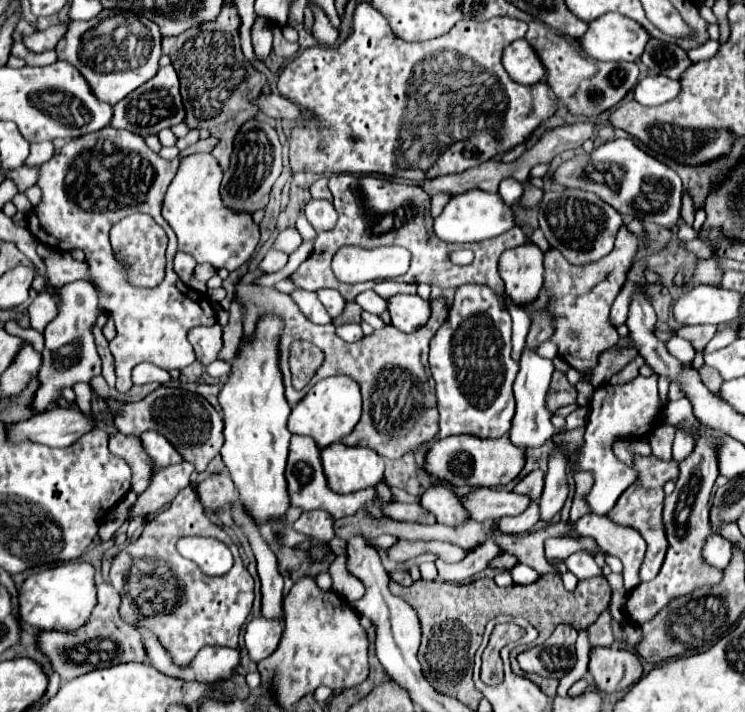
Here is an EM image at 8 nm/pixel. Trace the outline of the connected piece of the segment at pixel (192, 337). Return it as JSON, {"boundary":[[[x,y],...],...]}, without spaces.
{"boundary":[[[216,321],[212,327],[192,327],[192,331],[188,331],[188,341],[192,341],[196,359],[208,365],[216,361],[222,347],[222,325]]]}

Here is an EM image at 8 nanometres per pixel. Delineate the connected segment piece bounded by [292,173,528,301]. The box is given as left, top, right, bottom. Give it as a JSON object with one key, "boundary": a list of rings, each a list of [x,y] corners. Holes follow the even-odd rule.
{"boundary":[[[330,175],[328,187],[334,195],[334,207],[340,215],[336,227],[328,233],[318,233],[314,243],[314,253],[296,269],[292,275],[294,283],[300,285],[306,291],[318,291],[324,287],[332,287],[340,291],[340,295],[346,301],[354,301],[354,297],[360,291],[372,289],[372,283],[360,283],[360,285],[346,285],[340,283],[332,269],[330,261],[332,255],[342,245],[360,245],[360,247],[382,247],[382,245],[400,245],[412,253],[410,269],[400,277],[404,283],[428,283],[428,285],[440,285],[440,287],[460,287],[464,283],[484,283],[492,287],[494,291],[504,291],[504,283],[498,275],[498,257],[504,249],[518,247],[526,243],[526,235],[520,227],[512,227],[512,231],[506,231],[504,235],[498,235],[496,239],[488,239],[484,243],[444,243],[440,239],[430,239],[426,229],[426,217],[430,209],[430,197],[422,191],[418,185],[398,185],[380,177],[372,175]],[[406,207],[408,207],[408,221],[406,221]],[[458,249],[472,249],[476,253],[474,261],[470,265],[454,265],[450,261],[450,253]]]}

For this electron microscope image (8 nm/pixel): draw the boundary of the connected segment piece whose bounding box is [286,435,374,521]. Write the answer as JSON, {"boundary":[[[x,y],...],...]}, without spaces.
{"boundary":[[[292,435],[289,445],[289,453],[286,465],[286,483],[288,483],[288,497],[292,507],[300,507],[302,511],[322,509],[332,515],[332,519],[342,519],[348,515],[354,515],[364,503],[370,503],[374,497],[374,489],[356,491],[350,495],[338,495],[326,487],[326,477],[322,473],[322,463],[318,461],[318,447],[310,437]]]}

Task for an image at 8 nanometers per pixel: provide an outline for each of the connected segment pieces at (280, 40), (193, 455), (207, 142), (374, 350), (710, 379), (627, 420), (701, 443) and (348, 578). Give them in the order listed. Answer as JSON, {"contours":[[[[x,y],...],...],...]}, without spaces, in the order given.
{"contours":[[[[274,27],[274,53],[276,53],[278,57],[284,57],[284,59],[288,59],[288,57],[296,55],[298,47],[300,47],[298,43],[290,43],[290,41],[286,41],[286,39],[282,37],[282,31],[280,31],[280,27]]],[[[158,387],[138,403],[126,403],[112,397],[106,397],[104,401],[106,401],[106,407],[112,407],[112,411],[122,413],[120,417],[116,415],[114,419],[114,425],[120,433],[138,437],[148,429],[160,431],[160,435],[164,435],[172,443],[172,447],[176,447],[182,459],[194,465],[196,473],[206,471],[208,463],[218,455],[224,443],[222,417],[202,395],[196,395],[184,389],[174,389],[174,387]]],[[[206,133],[206,135],[200,137],[198,143],[194,143],[194,145],[188,147],[188,149],[184,149],[180,155],[190,155],[190,153],[196,153],[196,151],[212,151],[212,149],[216,147],[216,143],[218,143],[218,139]]],[[[240,281],[234,283],[234,299],[242,305],[242,325],[244,334],[250,337],[254,333],[256,317],[264,311],[276,311],[284,317],[286,327],[280,337],[280,369],[288,371],[288,347],[292,341],[302,339],[314,343],[324,353],[324,361],[318,367],[316,375],[312,377],[310,385],[318,383],[324,377],[346,375],[354,379],[362,389],[362,417],[354,431],[344,437],[346,445],[370,445],[372,449],[380,451],[388,443],[394,445],[394,451],[386,451],[388,457],[396,459],[410,451],[416,451],[422,443],[428,443],[438,433],[438,411],[436,411],[436,389],[432,387],[432,375],[424,373],[428,369],[428,343],[438,331],[438,327],[446,321],[450,305],[444,297],[428,299],[432,307],[432,315],[428,323],[412,333],[396,331],[396,327],[386,325],[376,329],[372,335],[360,339],[358,343],[342,341],[332,325],[314,325],[312,321],[304,319],[304,313],[296,307],[288,293],[280,293],[274,287],[258,287],[258,285],[244,285]]],[[[704,365],[704,367],[700,369],[700,375],[702,375],[702,381],[706,383],[706,387],[708,387],[714,395],[718,395],[718,389],[720,389],[720,385],[722,385],[722,377],[718,375],[718,371],[712,369],[712,367],[708,367],[708,365]]],[[[638,375],[630,383],[624,385],[604,385],[594,391],[590,401],[590,415],[586,423],[584,447],[579,450],[579,456],[573,467],[574,471],[592,471],[594,473],[594,487],[586,497],[588,505],[596,515],[606,515],[618,497],[624,493],[628,483],[636,481],[636,471],[622,461],[618,461],[612,453],[612,443],[620,437],[642,437],[652,431],[652,421],[658,417],[658,377],[642,377]]],[[[704,429],[700,433],[700,439],[696,441],[692,455],[680,463],[680,475],[676,481],[676,489],[672,495],[666,497],[664,513],[662,513],[666,539],[668,539],[668,551],[664,557],[664,565],[656,579],[648,583],[640,583],[638,587],[634,587],[632,593],[628,593],[626,613],[628,613],[628,623],[632,625],[640,625],[640,623],[646,623],[648,619],[654,619],[666,607],[668,601],[678,599],[680,595],[688,595],[698,587],[716,585],[724,577],[722,569],[708,567],[708,563],[702,557],[706,539],[712,533],[710,531],[710,493],[718,477],[718,461],[712,451],[712,439],[718,435],[720,431]]],[[[336,555],[336,559],[330,563],[328,573],[332,577],[332,591],[336,591],[348,603],[354,603],[364,595],[364,585],[360,583],[360,579],[350,575],[346,563],[348,563],[346,555]]]]}

